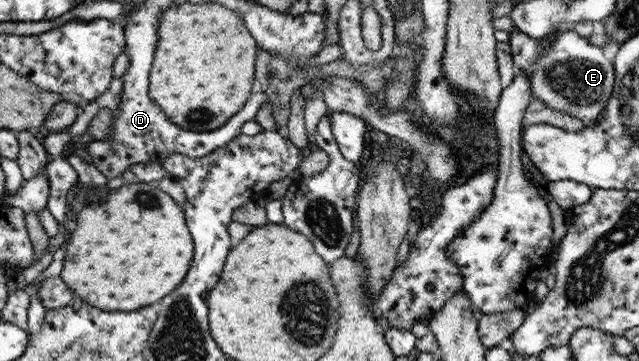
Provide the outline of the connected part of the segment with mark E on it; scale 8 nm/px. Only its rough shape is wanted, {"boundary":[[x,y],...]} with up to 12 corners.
{"boundary":[[572,31],[508,41],[532,99],[594,122],[614,63]]}

